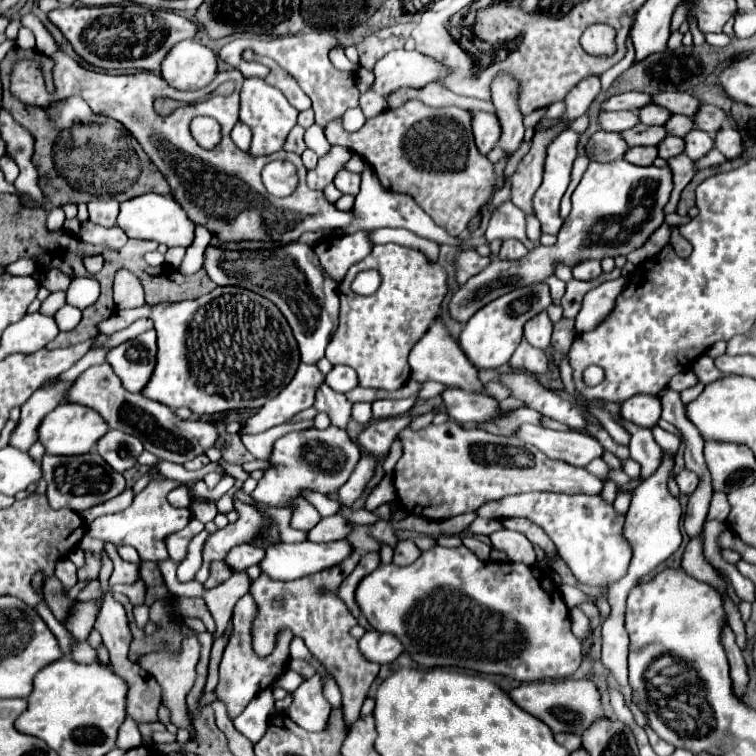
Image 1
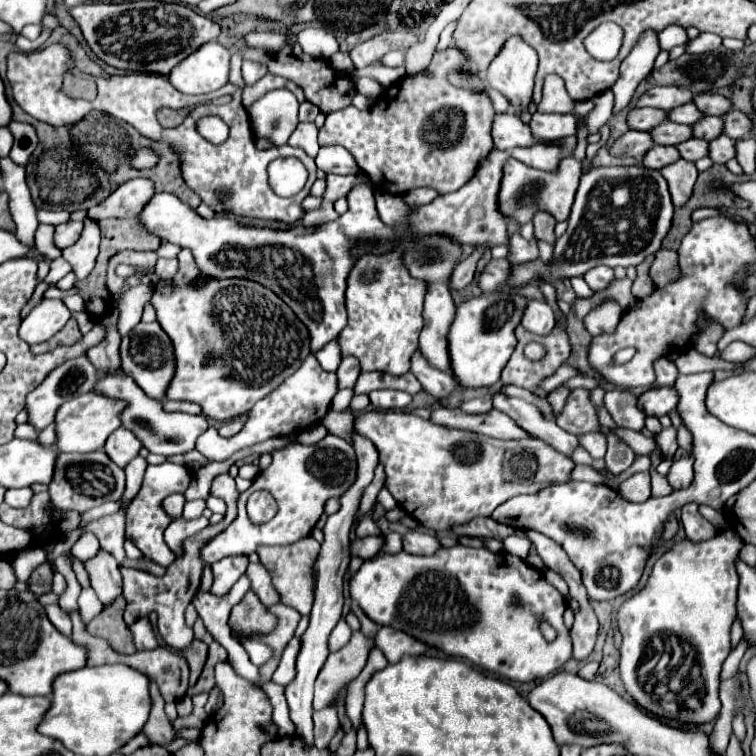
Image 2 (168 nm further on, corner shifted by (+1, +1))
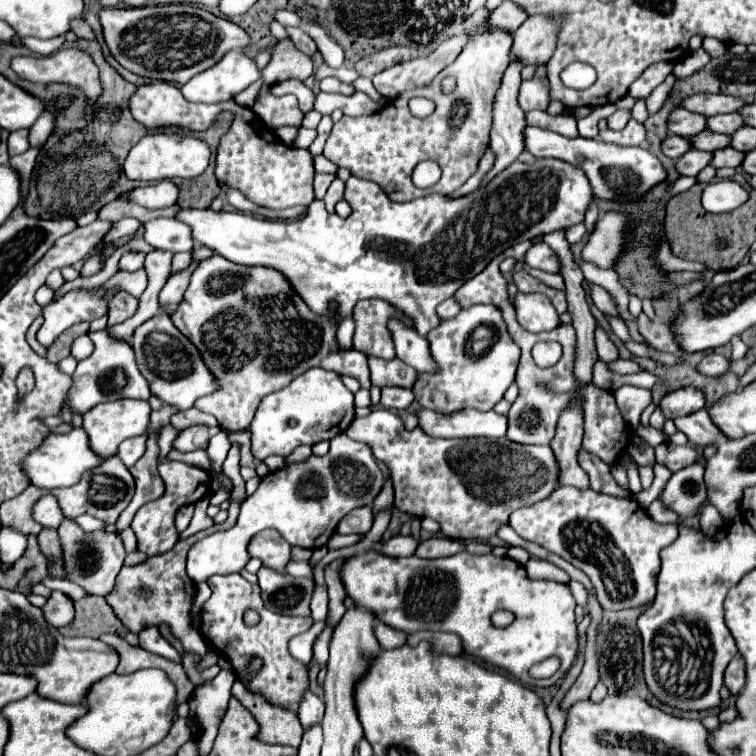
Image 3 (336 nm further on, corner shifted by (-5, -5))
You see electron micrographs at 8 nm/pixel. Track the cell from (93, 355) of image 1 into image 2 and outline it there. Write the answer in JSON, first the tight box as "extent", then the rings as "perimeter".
{"extent":[117,286,153,336],"perimeter":[[[137,286],[137,288],[131,288],[121,298],[121,302],[117,304],[117,310],[119,310],[117,330],[121,330],[121,336],[127,334],[129,330],[133,330],[133,326],[139,324],[143,306],[145,306],[145,302],[149,302],[151,296],[153,296],[153,288],[151,286]]]}

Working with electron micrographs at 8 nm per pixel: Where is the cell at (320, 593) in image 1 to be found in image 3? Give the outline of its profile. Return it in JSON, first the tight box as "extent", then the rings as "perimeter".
{"extent":[247,530,291,572],"perimeter":[[[263,530],[251,538],[251,544],[247,546],[249,556],[259,558],[265,566],[275,568],[279,572],[285,572],[285,564],[291,560],[291,546],[279,532],[275,530]]]}

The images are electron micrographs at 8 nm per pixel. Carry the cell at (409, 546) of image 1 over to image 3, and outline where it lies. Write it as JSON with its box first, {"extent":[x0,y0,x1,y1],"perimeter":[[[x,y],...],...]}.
{"extent":[415,536,465,558],"perimeter":[[[431,536],[423,540],[415,552],[419,558],[443,558],[443,556],[453,556],[457,552],[463,552],[465,544],[461,540],[451,540],[445,536]]]}

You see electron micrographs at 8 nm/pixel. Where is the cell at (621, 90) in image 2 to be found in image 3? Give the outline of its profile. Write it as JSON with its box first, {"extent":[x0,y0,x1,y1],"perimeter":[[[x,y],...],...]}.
{"extent":[607,110,631,130],"perimeter":[[[617,110],[613,116],[607,118],[607,128],[609,130],[623,130],[629,118],[631,118],[629,110]]]}

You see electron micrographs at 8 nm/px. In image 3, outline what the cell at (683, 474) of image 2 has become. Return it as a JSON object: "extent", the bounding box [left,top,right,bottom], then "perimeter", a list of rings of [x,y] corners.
{"extent":[661,462,707,518],"perimeter":[[[703,462],[675,472],[661,492],[663,504],[677,512],[681,518],[697,516],[699,510],[707,504],[707,486],[703,480],[703,472]]]}

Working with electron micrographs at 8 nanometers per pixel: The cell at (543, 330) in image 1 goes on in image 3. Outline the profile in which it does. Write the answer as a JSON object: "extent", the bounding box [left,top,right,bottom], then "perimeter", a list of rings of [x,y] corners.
{"extent":[513,292,561,332],"perimeter":[[[517,292],[513,306],[515,306],[517,322],[527,332],[545,332],[545,330],[553,330],[561,324],[557,310],[553,308],[551,300],[543,294]]]}

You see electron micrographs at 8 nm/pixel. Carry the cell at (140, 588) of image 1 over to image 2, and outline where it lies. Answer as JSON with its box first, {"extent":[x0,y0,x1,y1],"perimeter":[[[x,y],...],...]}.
{"extent":[121,474,237,650],"perimeter":[[[219,474],[215,480],[213,480],[213,486],[211,486],[211,496],[217,496],[221,500],[225,500],[227,504],[227,514],[225,518],[219,522],[219,524],[213,524],[213,526],[207,526],[205,530],[197,532],[195,536],[187,538],[185,540],[185,554],[183,558],[177,558],[165,572],[163,578],[157,578],[153,574],[147,574],[147,572],[141,572],[141,570],[133,570],[133,568],[121,568],[121,574],[123,574],[123,596],[127,600],[127,608],[125,608],[125,622],[127,624],[133,624],[137,618],[143,618],[147,616],[149,612],[157,612],[161,616],[161,624],[159,624],[159,632],[162,639],[167,646],[175,648],[175,650],[185,650],[189,646],[189,642],[193,640],[193,630],[187,628],[185,624],[185,608],[189,606],[189,602],[193,600],[195,592],[199,590],[199,582],[201,582],[201,574],[205,570],[205,564],[201,562],[201,546],[205,546],[205,542],[209,542],[211,538],[215,538],[219,532],[223,532],[237,516],[237,488],[235,488],[235,480],[229,476],[229,474]]]}

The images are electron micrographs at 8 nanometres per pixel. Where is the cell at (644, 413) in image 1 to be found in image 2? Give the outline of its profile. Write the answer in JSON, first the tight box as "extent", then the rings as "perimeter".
{"extent":[637,388,679,418],"perimeter":[[[651,388],[639,396],[637,406],[641,406],[647,416],[659,418],[663,414],[669,414],[677,406],[677,402],[679,398],[673,388]]]}

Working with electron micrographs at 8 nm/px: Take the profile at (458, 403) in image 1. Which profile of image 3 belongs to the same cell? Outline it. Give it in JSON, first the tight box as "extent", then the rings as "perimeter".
{"extent":[387,318,437,372],"perimeter":[[[391,318],[387,322],[387,328],[391,330],[391,338],[395,342],[395,354],[405,364],[413,366],[417,372],[435,372],[437,366],[431,358],[427,338],[421,338],[413,328],[407,328],[401,320]]]}

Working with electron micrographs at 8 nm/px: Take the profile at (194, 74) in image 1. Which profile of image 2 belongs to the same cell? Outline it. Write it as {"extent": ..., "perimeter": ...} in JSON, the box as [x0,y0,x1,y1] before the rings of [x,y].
{"extent":[169,42,231,94],"perimeter":[[[217,42],[199,46],[171,72],[169,82],[183,94],[207,94],[227,84],[231,52]]]}

